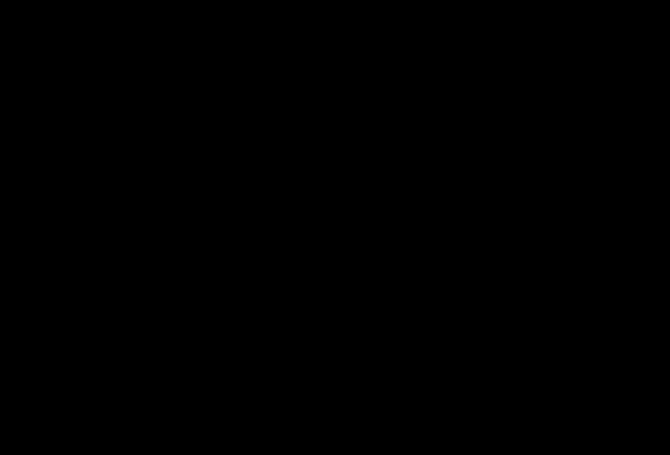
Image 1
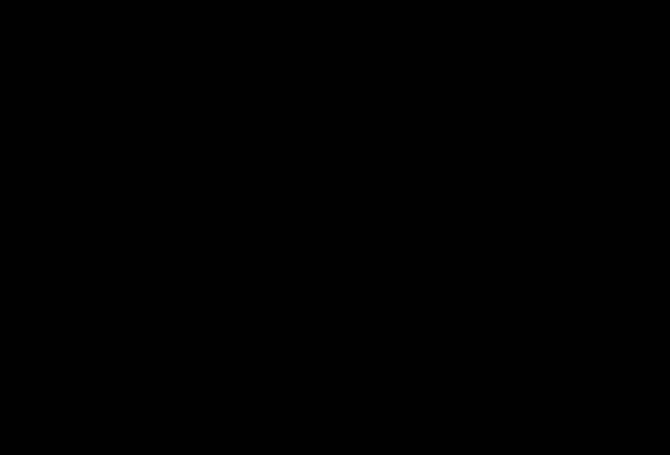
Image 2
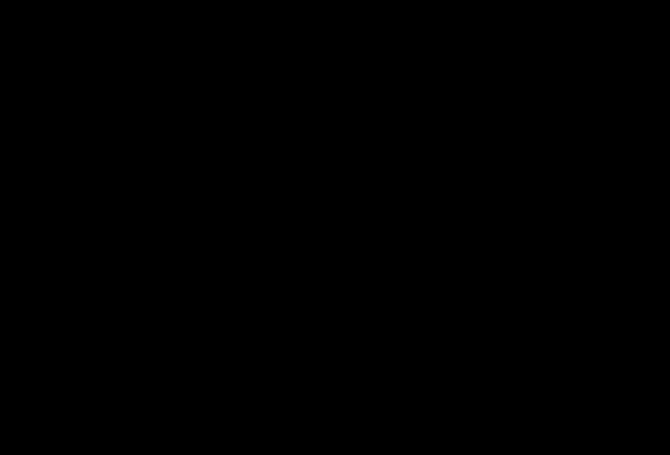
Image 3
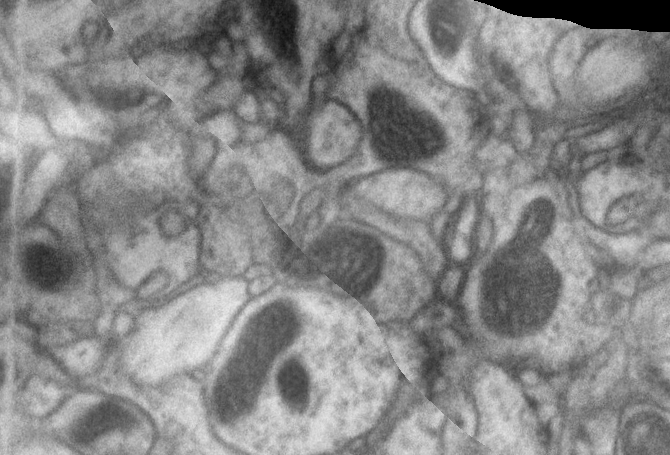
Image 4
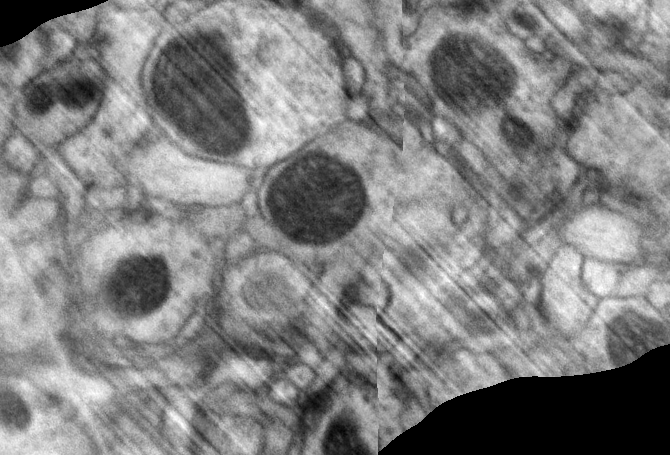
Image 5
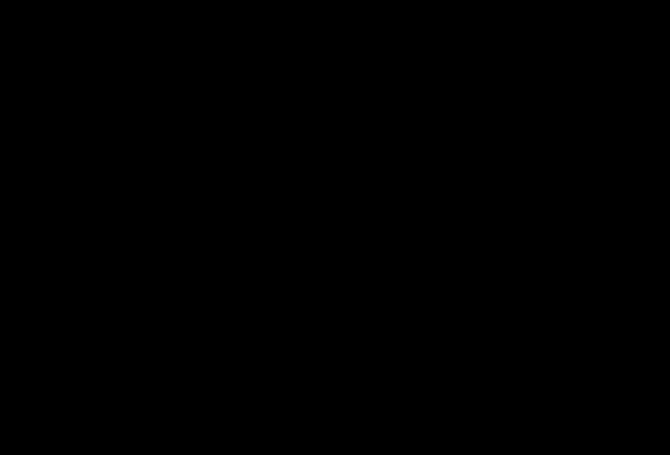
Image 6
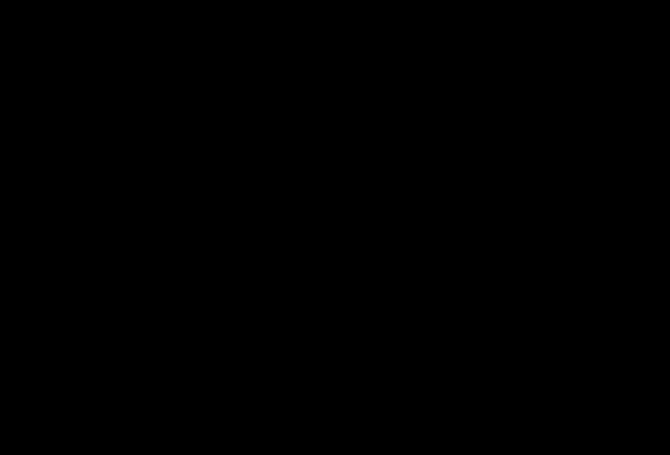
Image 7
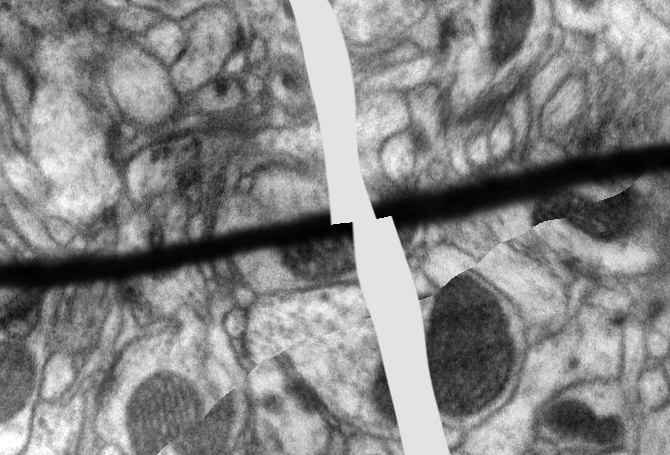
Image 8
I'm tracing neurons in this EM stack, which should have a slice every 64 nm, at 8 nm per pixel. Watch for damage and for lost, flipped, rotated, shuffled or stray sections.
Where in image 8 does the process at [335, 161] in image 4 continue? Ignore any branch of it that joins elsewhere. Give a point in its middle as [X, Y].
[397, 159]

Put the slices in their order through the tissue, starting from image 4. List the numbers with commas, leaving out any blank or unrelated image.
4, 5, 8

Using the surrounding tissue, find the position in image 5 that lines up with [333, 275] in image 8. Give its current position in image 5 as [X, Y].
[292, 163]

